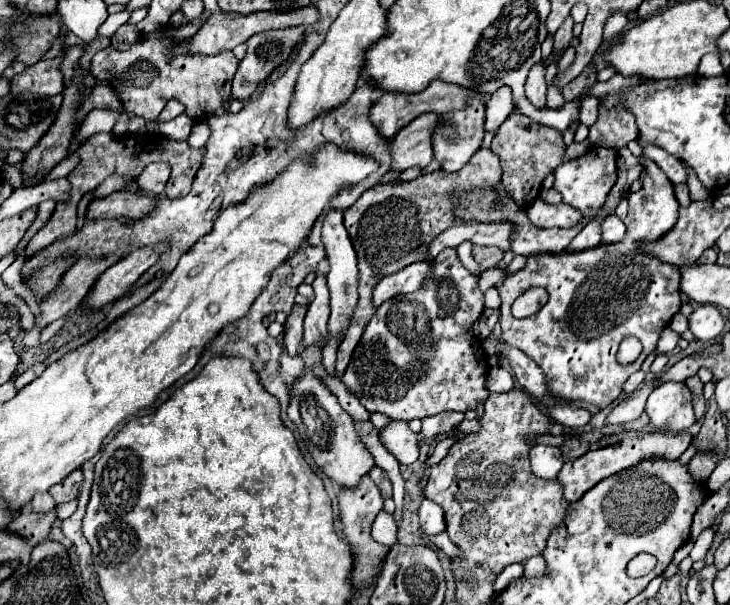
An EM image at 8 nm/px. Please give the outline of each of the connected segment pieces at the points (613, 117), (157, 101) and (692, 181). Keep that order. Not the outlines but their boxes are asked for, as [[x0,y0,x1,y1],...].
[[588,104,638,150],[90,32,238,122],[684,162,708,200]]

